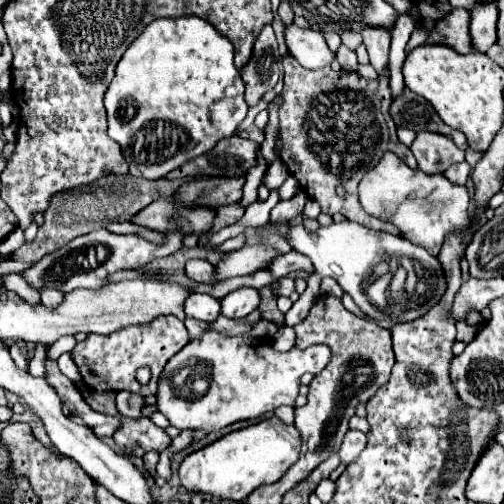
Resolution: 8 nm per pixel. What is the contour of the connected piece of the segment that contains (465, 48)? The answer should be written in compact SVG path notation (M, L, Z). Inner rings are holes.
M452 9L444 19L436 23L426 43L444 43L456 49L456 53L466 55L472 51L468 23L470 23L470 13L466 9Z

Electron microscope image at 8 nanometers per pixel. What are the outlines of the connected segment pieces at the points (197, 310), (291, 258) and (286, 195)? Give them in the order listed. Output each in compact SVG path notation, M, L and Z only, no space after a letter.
M192 293L186 299L184 309L186 309L188 317L212 323L212 319L218 319L218 315L220 315L220 301L214 299L212 295L206 295L206 293L196 293L196 295Z
M290 251L286 255L280 255L278 259L274 259L274 263L270 265L270 273L276 275L276 277L284 277L292 271L304 271L308 275L314 273L314 267L312 267L312 261L296 251Z
M289 175L286 181L279 188L281 200L288 200L292 198L300 190L300 188L300 184L296 181L296 178Z

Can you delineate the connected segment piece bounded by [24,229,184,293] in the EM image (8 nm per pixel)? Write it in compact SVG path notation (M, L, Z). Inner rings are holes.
M106 229L92 231L88 235L72 239L70 243L66 243L56 253L40 259L32 269L28 269L24 273L24 279L32 287L36 287L38 291L44 287L52 287L52 289L58 289L62 293L74 291L78 287L100 289L102 285L106 285L106 277L112 275L114 271L142 267L148 261L152 261L154 257L168 257L168 255L180 251L182 239L184 239L182 231L168 231L164 243L146 241L142 235L114 235Z

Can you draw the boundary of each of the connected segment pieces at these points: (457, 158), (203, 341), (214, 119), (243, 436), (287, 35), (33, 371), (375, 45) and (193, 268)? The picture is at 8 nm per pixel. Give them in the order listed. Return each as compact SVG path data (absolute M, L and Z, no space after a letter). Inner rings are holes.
M430 131L418 133L410 151L418 161L418 169L428 175L444 173L450 165L464 161L464 151L458 149L450 137Z
M204 331L200 339L192 339L164 367L156 395L158 409L180 431L204 429L214 433L238 421L258 419L280 405L294 405L300 377L306 371L318 375L328 359L330 349L326 345L312 345L304 351L292 347L288 353L280 353L252 333L230 337Z
M194 15L152 21L118 61L104 105L108 111L108 135L120 143L130 165L130 175L144 179L160 179L186 161L210 151L220 139L232 137L248 113L244 81L234 67L232 43L208 21Z
M278 417L264 419L246 429L228 433L212 445L188 455L180 465L180 479L188 491L222 499L244 501L256 487L276 483L300 455L300 433Z
M292 23L284 27L284 39L288 53L292 53L292 57L304 69L322 69L334 59L334 53L328 49L324 35L316 29L302 29Z
M36 343L35 354L29 364L29 373L35 377L44 377L46 349L41 343Z
M364 27L362 31L364 45L370 55L372 67L382 73L388 65L388 51L390 51L390 31L384 31L384 27Z
M190 259L186 263L186 275L188 279L194 279L198 283L210 283L214 285L214 265L210 265L208 261L202 261L202 259Z

